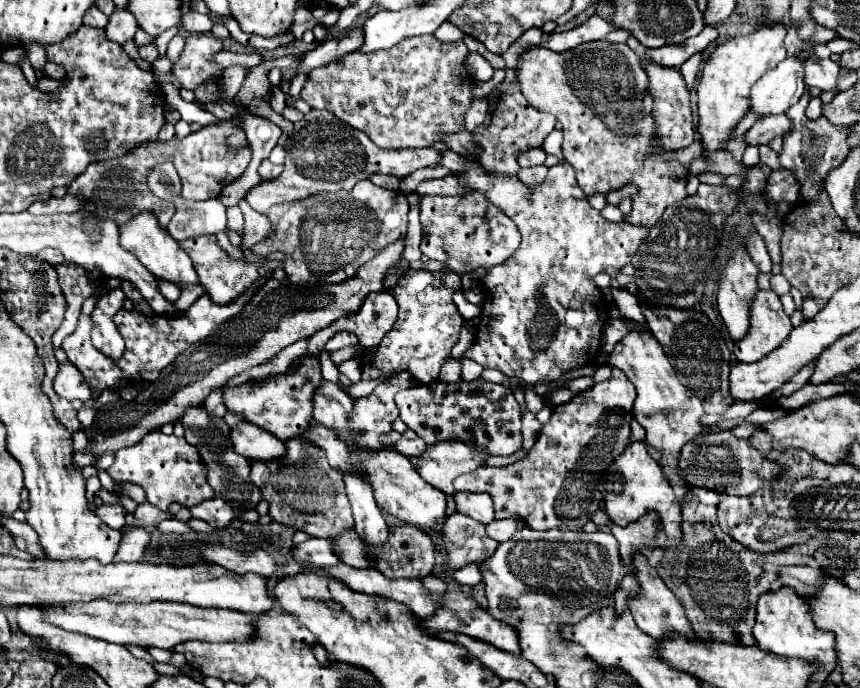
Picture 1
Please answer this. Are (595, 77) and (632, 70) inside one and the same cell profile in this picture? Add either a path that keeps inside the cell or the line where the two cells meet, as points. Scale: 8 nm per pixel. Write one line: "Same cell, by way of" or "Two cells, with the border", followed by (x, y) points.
Same cell, by way of (614, 74)

